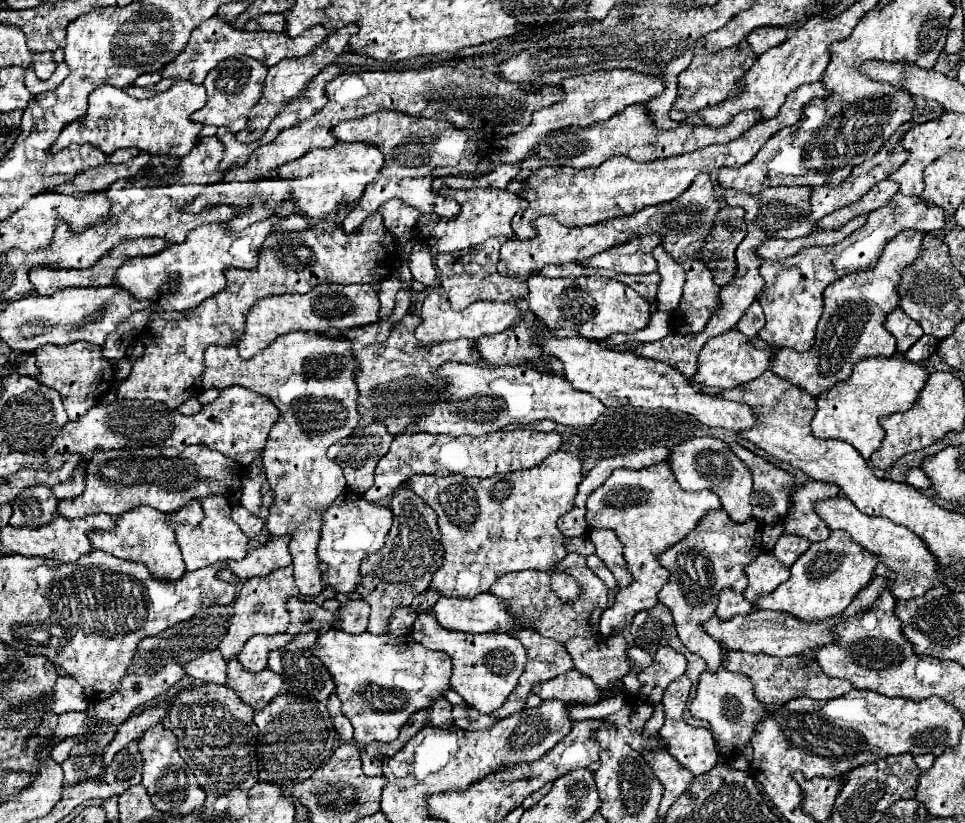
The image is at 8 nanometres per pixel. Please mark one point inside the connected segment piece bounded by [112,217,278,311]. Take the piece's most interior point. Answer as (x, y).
(182, 276)

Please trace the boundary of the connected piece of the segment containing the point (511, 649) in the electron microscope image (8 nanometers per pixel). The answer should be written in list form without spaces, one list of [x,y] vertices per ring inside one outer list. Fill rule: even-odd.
[[[420,613],[412,637],[416,643],[424,645],[432,651],[444,651],[452,659],[452,677],[450,687],[474,709],[480,713],[496,711],[504,699],[514,691],[524,667],[526,667],[526,651],[522,643],[508,633],[460,633],[460,631],[444,631],[436,619],[428,613]]]

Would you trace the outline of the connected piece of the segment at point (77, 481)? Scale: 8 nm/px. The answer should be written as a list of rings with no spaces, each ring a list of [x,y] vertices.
[[[76,467],[76,471],[72,471],[72,479],[68,483],[60,483],[54,489],[54,495],[58,499],[74,499],[84,491],[84,469]]]

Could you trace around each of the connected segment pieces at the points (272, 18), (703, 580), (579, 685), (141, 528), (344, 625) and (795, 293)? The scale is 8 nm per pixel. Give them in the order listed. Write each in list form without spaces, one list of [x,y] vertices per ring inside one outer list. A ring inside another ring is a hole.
[[[274,13],[274,15],[260,15],[258,19],[248,19],[244,29],[246,31],[284,31],[284,23],[286,17],[282,13]]]
[[[714,509],[714,511],[708,511],[700,521],[698,525],[682,539],[678,541],[676,545],[668,547],[664,551],[664,555],[658,557],[660,565],[666,567],[670,571],[670,577],[668,577],[668,583],[660,589],[658,593],[658,603],[666,605],[674,617],[674,625],[676,625],[676,631],[678,631],[678,637],[680,641],[692,651],[696,653],[698,657],[702,657],[708,665],[708,671],[716,673],[722,665],[722,647],[704,631],[700,631],[700,623],[704,619],[710,619],[716,611],[716,603],[718,603],[718,595],[722,589],[734,589],[738,593],[744,593],[746,591],[746,575],[744,575],[744,565],[748,565],[762,549],[762,527],[760,523],[756,523],[754,519],[748,519],[744,523],[734,523],[728,513],[724,509]]]
[[[570,669],[568,673],[562,673],[550,681],[538,683],[532,687],[532,691],[542,699],[560,699],[566,703],[594,705],[600,701],[598,687],[576,669]]]
[[[136,507],[116,517],[116,527],[112,531],[90,531],[90,543],[94,549],[110,553],[126,561],[146,563],[156,579],[176,581],[184,575],[184,561],[172,531],[172,525],[166,521],[166,515],[152,507]]]
[[[354,599],[354,601],[348,601],[340,609],[340,615],[342,615],[342,621],[340,621],[338,629],[346,631],[346,633],[354,633],[354,635],[364,633],[366,625],[368,625],[370,607],[362,599]]]
[[[898,193],[886,207],[872,211],[868,221],[840,243],[830,247],[804,249],[792,259],[784,259],[780,263],[762,263],[760,275],[764,279],[764,289],[758,295],[758,303],[764,309],[766,325],[758,333],[760,339],[768,341],[776,349],[790,347],[796,351],[806,351],[814,343],[816,325],[822,315],[822,293],[830,283],[848,273],[872,269],[880,259],[886,243],[906,229],[934,233],[942,227],[944,211],[926,205],[920,197],[904,197]]]

